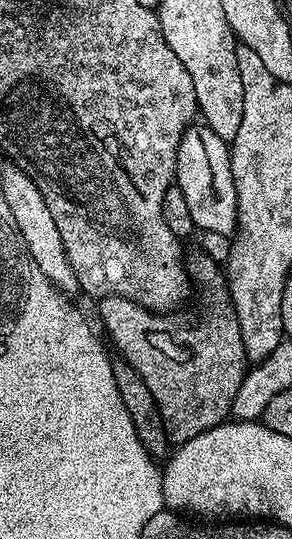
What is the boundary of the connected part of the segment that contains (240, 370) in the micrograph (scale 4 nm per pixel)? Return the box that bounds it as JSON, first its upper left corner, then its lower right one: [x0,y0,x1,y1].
[96,253,247,446]

